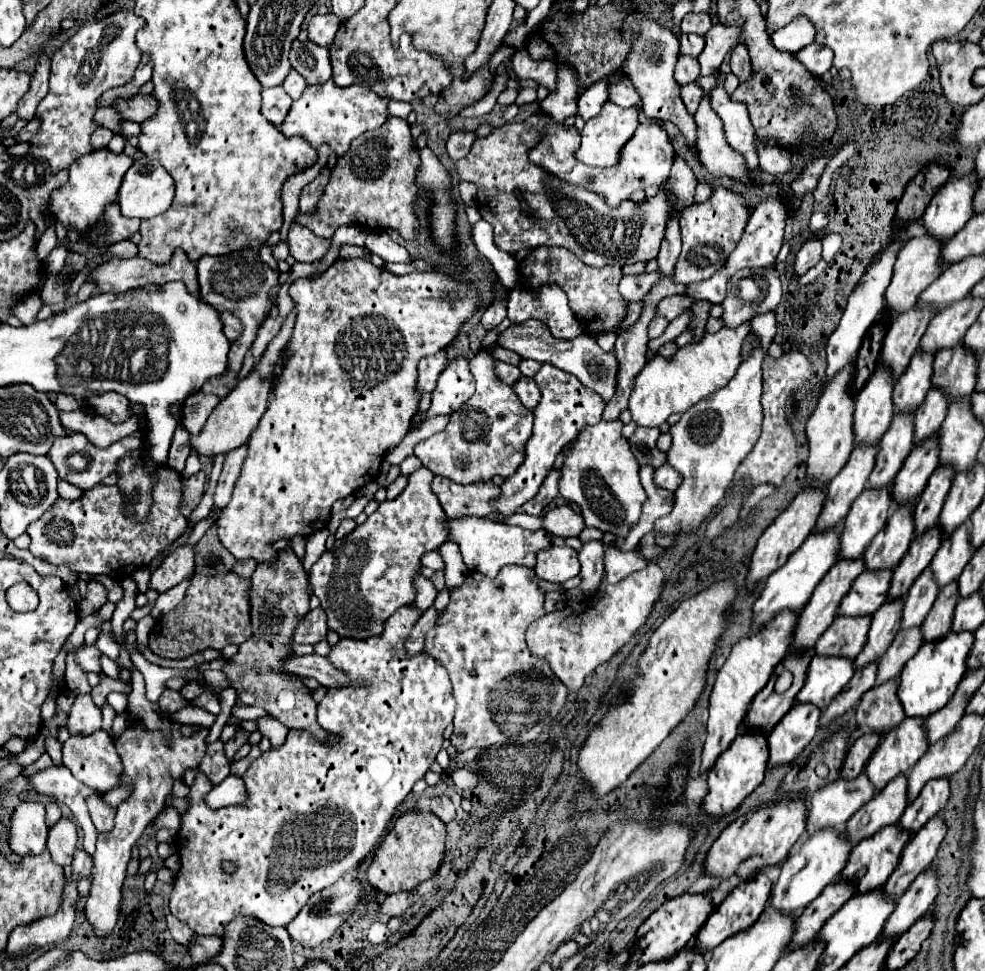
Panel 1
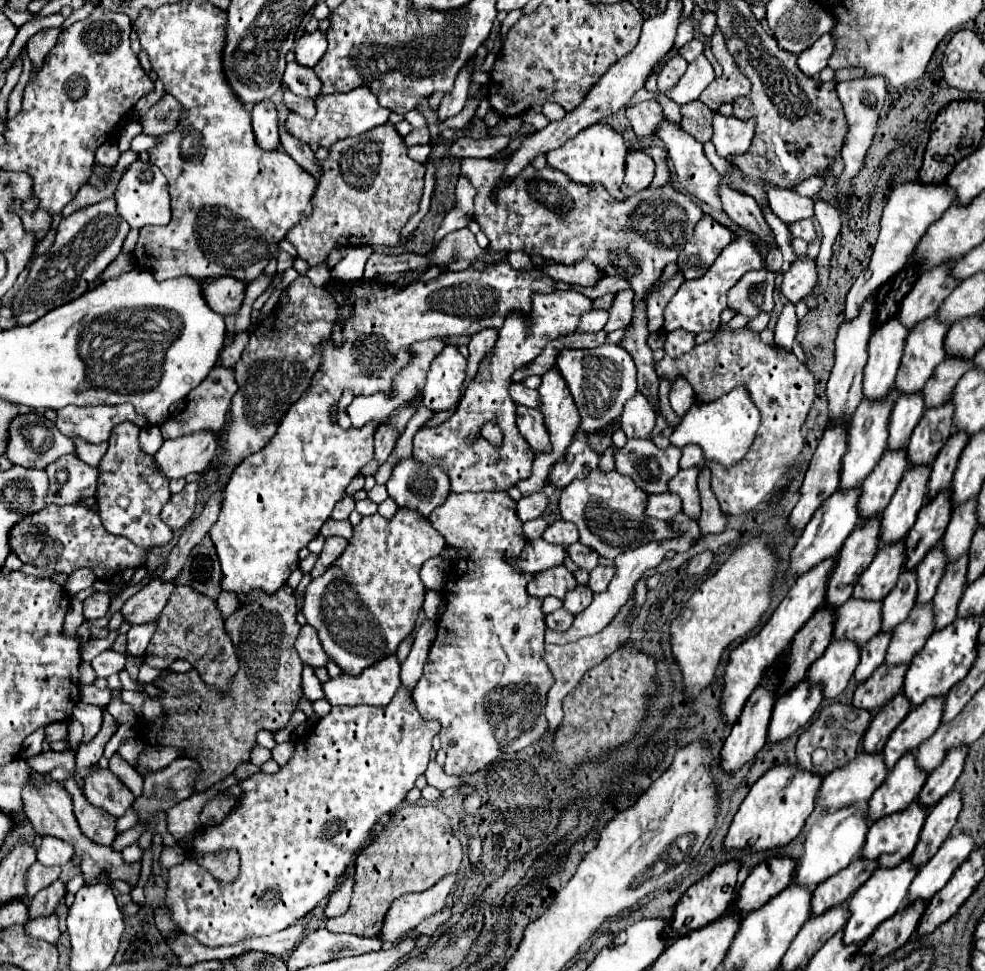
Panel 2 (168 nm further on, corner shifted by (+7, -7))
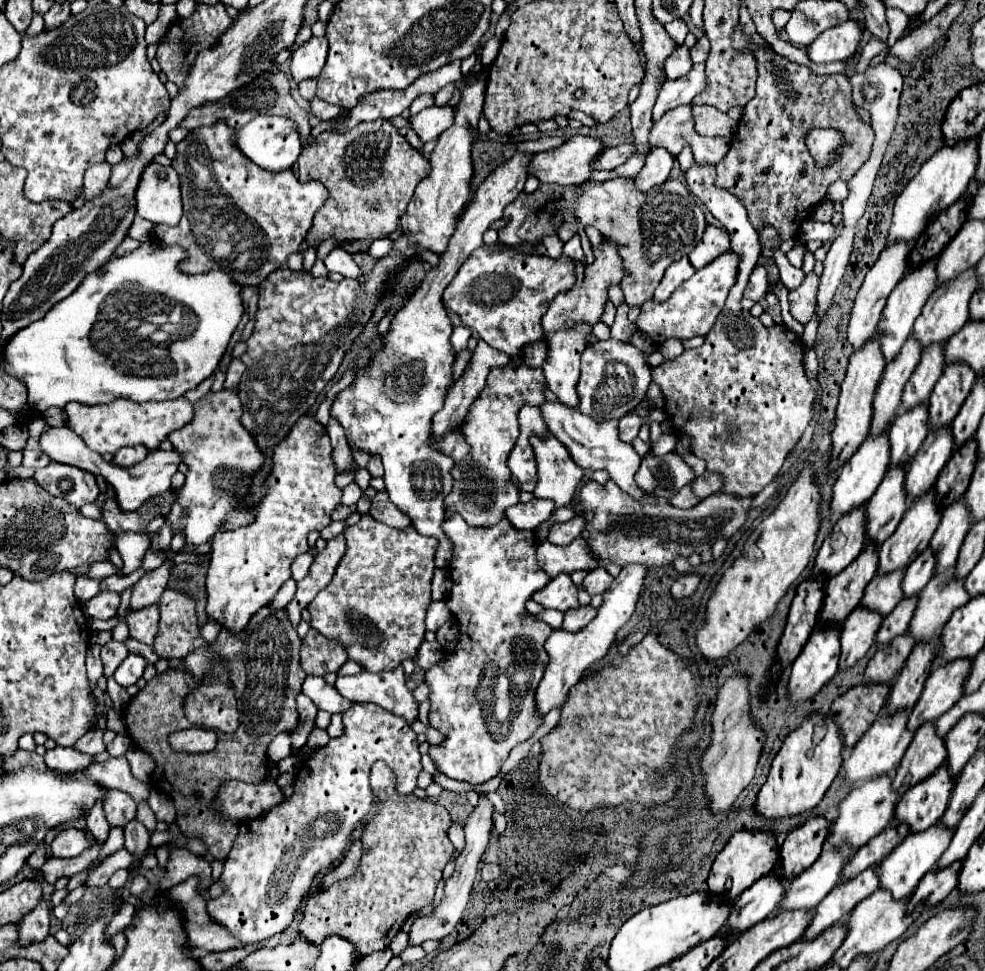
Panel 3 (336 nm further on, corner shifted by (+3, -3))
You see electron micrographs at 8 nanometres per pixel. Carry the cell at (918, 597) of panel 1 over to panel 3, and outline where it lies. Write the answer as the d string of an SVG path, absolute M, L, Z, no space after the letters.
M951 502L943 510L941 524L931 538L931 548L937 556L937 574L951 568L957 562L957 554L965 534L969 532L969 510L965 510L965 502Z

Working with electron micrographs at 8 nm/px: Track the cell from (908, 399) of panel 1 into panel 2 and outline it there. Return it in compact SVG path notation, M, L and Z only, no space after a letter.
M937 318L919 322L905 340L905 354L895 378L899 394L917 394L933 376L933 370L945 360L943 338L949 326L941 326Z

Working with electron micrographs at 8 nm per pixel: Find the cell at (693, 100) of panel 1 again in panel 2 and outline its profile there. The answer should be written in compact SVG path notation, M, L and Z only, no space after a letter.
M701 100L687 102L685 106L681 106L681 126L683 126L683 130L693 134L703 144L713 134L711 116L713 116L713 112Z

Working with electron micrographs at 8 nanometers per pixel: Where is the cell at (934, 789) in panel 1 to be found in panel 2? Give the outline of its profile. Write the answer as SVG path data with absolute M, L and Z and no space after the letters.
M967 748L949 750L945 762L933 774L927 776L927 780L919 792L919 798L917 798L917 802L923 808L933 808L945 794L951 792L955 780L959 778L959 774L963 770L965 756L967 756Z

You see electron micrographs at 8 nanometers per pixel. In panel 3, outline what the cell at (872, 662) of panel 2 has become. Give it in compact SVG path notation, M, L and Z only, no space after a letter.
M909 598L909 602L901 600L891 614L887 614L883 618L883 624L877 632L877 640L879 644L887 644L889 640L893 640L897 634L903 634L909 628L909 618L913 618L913 610L917 608L917 598Z

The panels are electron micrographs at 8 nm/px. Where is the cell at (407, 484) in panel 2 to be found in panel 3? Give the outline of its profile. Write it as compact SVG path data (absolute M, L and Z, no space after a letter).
M517 152L511 160L497 166L497 170L491 172L489 178L477 188L477 192L473 194L473 200L463 210L463 216L461 216L461 220L459 220L459 224L457 224L457 228L455 228L455 232L449 240L445 254L439 260L439 266L433 268L427 274L425 282L413 294L413 298L407 302L407 306L403 306L393 316L389 332L383 334L383 348L377 350L371 356L369 364L365 364L363 368L357 370L355 382L349 388L337 392L335 400L331 404L331 418L335 418L343 426L349 448L357 448L357 450L371 454L371 456L381 456L383 466L385 466L385 490L387 490L391 502L399 510L409 514L411 524L419 534L433 536L433 538L439 540L437 550L435 550L435 566L437 568L449 568L449 562L451 562L451 556L453 556L451 546L449 546L449 538L445 538L445 532L441 530L441 522L445 520L443 500L451 492L451 486L453 486L453 478L451 478L449 470L455 464L453 458L449 458L441 452L435 452L429 446L431 418L437 410L441 410L445 394L447 394L449 386L453 384L453 362L455 362L455 354L453 354L453 348L451 348L451 342L449 342L453 326L449 316L447 316L447 310L441 302L441 294L447 288L447 284L455 278L455 274L459 272L461 264L471 256L471 252L483 244L483 240L481 240L483 232L489 230L489 226L495 220L501 220L503 208L523 192L523 186L525 186L525 180L527 180L529 160L531 160L531 154Z

